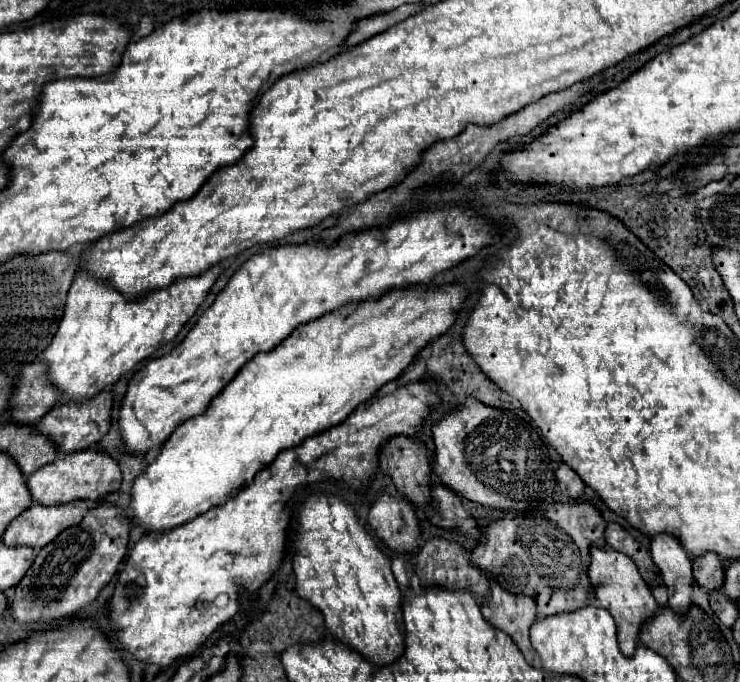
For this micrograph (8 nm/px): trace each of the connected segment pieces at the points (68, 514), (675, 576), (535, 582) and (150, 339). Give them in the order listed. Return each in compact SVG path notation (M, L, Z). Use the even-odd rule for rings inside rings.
M83 500L57 506L31 504L7 526L3 542L7 546L29 546L37 552L55 540L65 528L79 524L85 514L87 504Z
M657 534L651 538L651 556L661 570L663 582L669 588L669 608L683 614L691 600L691 556L673 534Z
M591 502L559 504L557 514L559 514L557 516L559 520L531 518L531 516L519 516L515 512L507 512L501 520L493 520L483 528L483 540L471 552L471 564L493 572L493 576L499 580L499 584L505 590L533 596L537 600L539 618L545 618L555 612L571 612L571 610L583 608L587 604L587 598L593 598L593 588L587 578L589 546L605 548L605 538L603 538L605 522L599 510Z
M219 266L201 276L179 278L169 288L153 290L139 300L125 300L111 286L99 284L95 278L91 280L85 272L77 272L67 294L57 334L41 356L41 362L47 366L49 384L65 400L73 402L83 402L109 390L121 376L181 332L183 324L205 300L217 276Z

